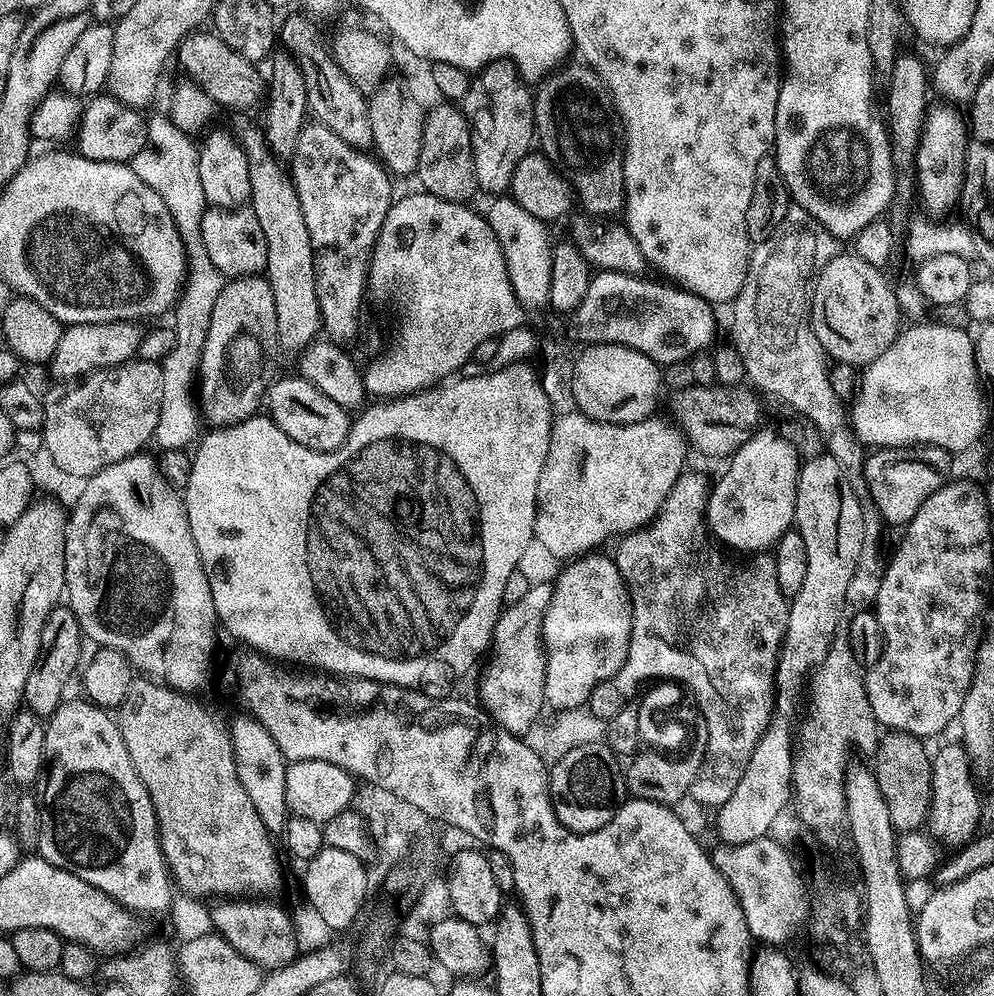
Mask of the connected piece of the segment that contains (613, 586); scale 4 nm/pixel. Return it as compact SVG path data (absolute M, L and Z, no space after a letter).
M584 554L565 563L554 581L550 606L544 619L544 646L548 658L544 699L552 710L583 709L592 691L603 680L611 681L618 670L622 670L622 662L626 662L626 654L630 650L632 600L628 597L628 587L624 584L615 559L611 555L596 555L600 554Z

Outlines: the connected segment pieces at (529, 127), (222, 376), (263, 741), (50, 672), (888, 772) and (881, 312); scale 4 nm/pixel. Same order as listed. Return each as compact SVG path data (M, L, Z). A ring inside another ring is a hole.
M509 59L496 60L479 71L462 101L465 109L475 108L470 114L470 123L476 185L482 192L492 193L492 196L503 195L511 187L517 162L531 151L530 146L534 142L534 98L531 89L526 88L528 86L519 76L514 62Z
M267 275L237 276L225 283L210 314L210 330L200 359L198 407L205 421L228 428L257 415L268 385L277 379L276 359L282 355L274 290Z
M254 718L240 720L230 728L232 754L236 758L238 782L242 782L242 790L254 802L254 810L258 810L258 818L262 818L262 826L270 834L283 833L289 818L288 803L286 802L286 770L282 750L274 738L270 738L268 729L262 727Z
M57 606L54 610L50 610L50 614L46 618L46 622L42 626L42 642L40 643L40 653L34 662L34 670L30 670L30 678L26 678L26 686L24 687L24 704L27 711L33 712L35 716L47 718L52 716L58 710L58 706L64 703L68 688L68 676L77 675L80 668L80 651L82 650L82 633L80 631L80 623L71 607Z
M908 732L887 733L876 754L872 769L876 781L886 800L891 824L897 833L919 831L928 821L929 806L932 805L932 761L919 737Z
M839 254L830 258L825 268L814 280L811 320L814 334L821 346L833 361L841 360L844 364L860 364L867 366L874 362L895 342L902 331L902 309L896 297L896 288L888 285L885 273L881 269L870 266L870 262L862 262L854 254Z

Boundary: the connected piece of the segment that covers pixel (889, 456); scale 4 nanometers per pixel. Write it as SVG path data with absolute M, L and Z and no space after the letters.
M882 448L873 451L864 462L866 486L872 499L872 508L879 512L885 525L908 525L914 514L922 510L922 502L926 502L930 494L937 492L942 483L940 472L934 465L927 464L916 456L907 456L908 454L904 450Z

